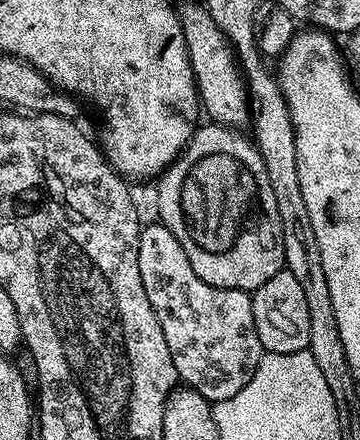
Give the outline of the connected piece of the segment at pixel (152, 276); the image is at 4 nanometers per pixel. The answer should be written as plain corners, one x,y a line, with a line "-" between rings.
160,222
153,223
147,228
145,225
138,233
140,282
144,282
144,294
148,294
152,310
156,310
156,318
160,318
160,330
164,330
164,342
168,342
168,350
172,350
178,379
211,402
232,398
232,394
244,390
264,355
260,338
256,338
256,322
252,322
251,293
238,288
217,288
204,282
196,270
192,270
192,262
188,262
188,254
184,254
180,242
176,242
172,230

